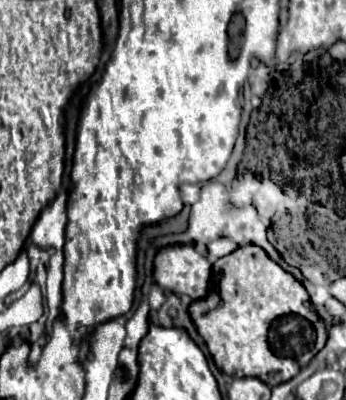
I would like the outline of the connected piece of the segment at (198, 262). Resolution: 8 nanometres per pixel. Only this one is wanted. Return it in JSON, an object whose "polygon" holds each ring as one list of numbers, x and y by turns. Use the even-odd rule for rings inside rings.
{"polygon":[[176,243,162,247,154,257,154,279,162,289,174,291,178,295,188,295,190,299,202,299,206,297,208,285,210,285,210,261,202,257,192,245]]}

